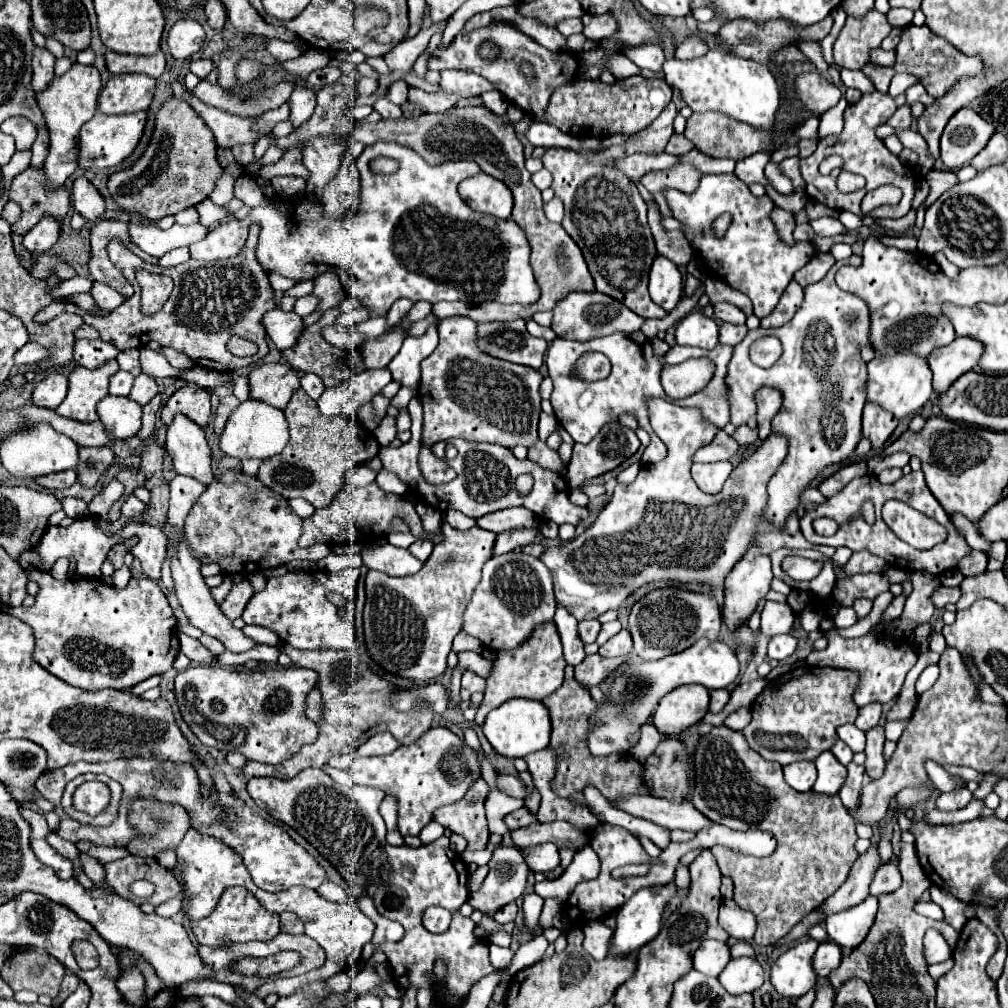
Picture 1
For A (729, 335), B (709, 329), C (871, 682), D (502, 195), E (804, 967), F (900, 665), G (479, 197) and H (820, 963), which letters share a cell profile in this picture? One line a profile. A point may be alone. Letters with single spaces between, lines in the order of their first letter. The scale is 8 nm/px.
A
B
C F
D G
E
H

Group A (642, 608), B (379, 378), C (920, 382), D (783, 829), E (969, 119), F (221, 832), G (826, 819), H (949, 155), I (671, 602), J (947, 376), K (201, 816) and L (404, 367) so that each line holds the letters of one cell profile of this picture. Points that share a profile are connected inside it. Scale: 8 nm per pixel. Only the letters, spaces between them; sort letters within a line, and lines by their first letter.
A I
B
C
D G
E H
F K
J
L

